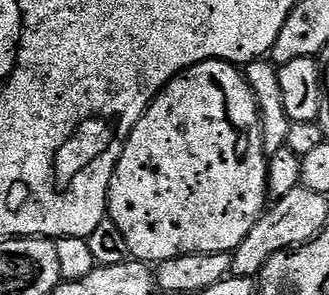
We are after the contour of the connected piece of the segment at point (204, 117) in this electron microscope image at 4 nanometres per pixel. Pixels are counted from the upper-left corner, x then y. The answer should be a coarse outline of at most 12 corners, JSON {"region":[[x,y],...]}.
{"region":[[240,66],[171,80],[107,215],[136,262],[236,251],[269,159]]}

